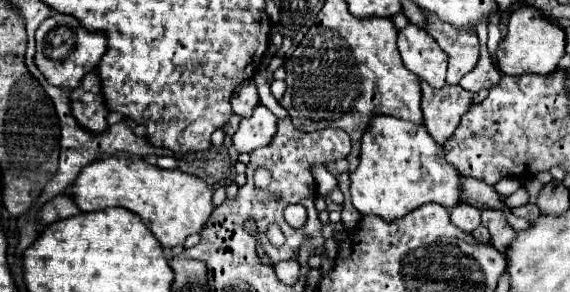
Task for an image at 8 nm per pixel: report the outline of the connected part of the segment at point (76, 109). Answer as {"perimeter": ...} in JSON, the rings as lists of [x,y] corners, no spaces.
{"perimeter":[[[95,71],[87,73],[83,77],[83,83],[71,91],[71,113],[75,115],[75,121],[91,133],[103,133],[107,127],[107,107],[101,95],[99,75]]]}

